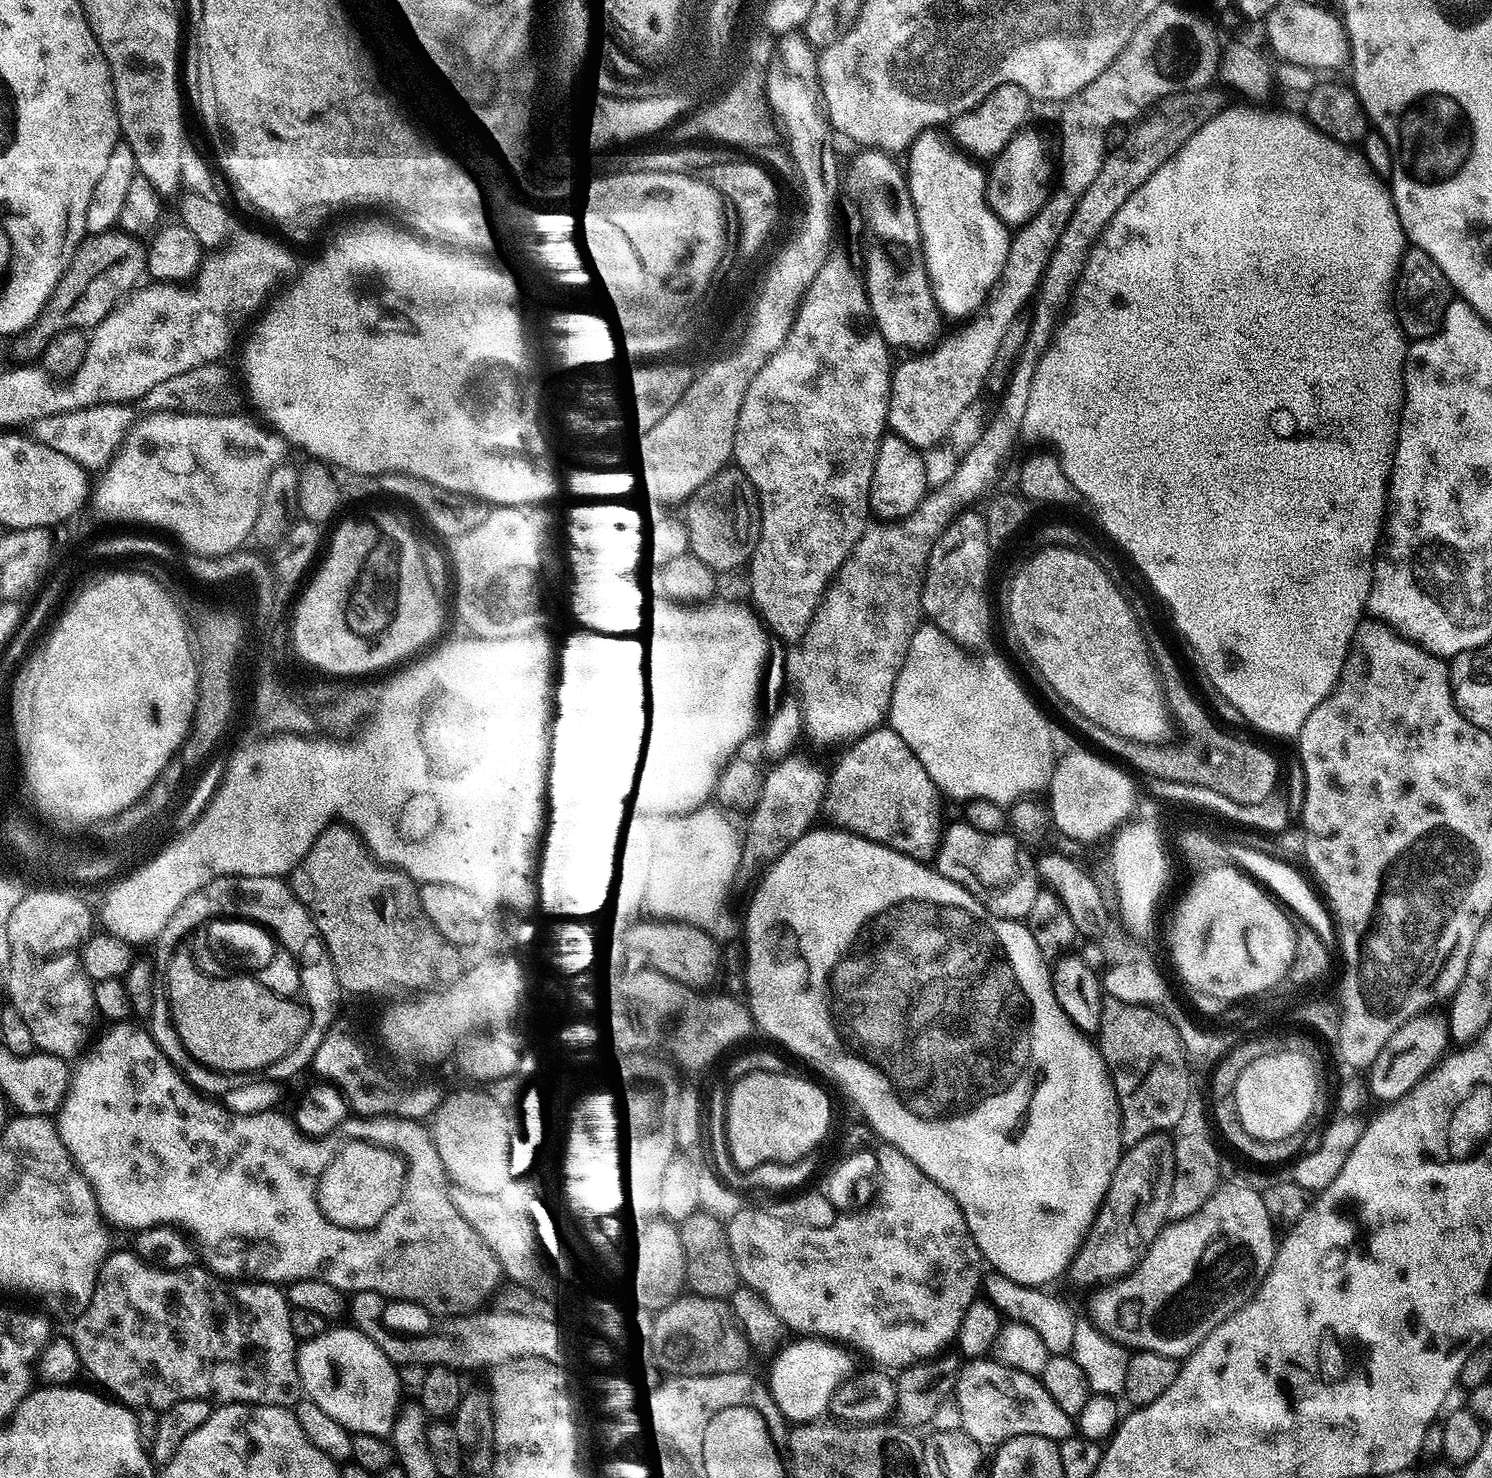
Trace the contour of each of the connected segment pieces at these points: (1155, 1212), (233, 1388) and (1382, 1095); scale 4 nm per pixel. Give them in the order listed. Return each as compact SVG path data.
M1167 1131L1150 1134L1124 1150L1094 1222L1071 1262L1070 1276L1080 1284L1096 1286L1135 1268L1168 1220L1175 1169L1172 1138Z
M135 1251L130 1252L116 1252L105 1256L103 1264L100 1265L100 1271L96 1273L96 1285L92 1291L92 1297L86 1302L84 1313L80 1316L80 1321L73 1326L72 1332L70 1331L70 1339L74 1347L76 1347L76 1353L80 1356L80 1362L85 1373L89 1372L98 1383L101 1384L101 1389L109 1388L111 1395L115 1397L117 1401L123 1402L125 1405L131 1406L133 1409L141 1410L149 1404L152 1408L160 1408L159 1410L167 1410L174 1404L180 1403L182 1400L207 1400L209 1402L215 1402L217 1405L222 1404L271 1404L273 1406L283 1405L283 1400L287 1398L288 1392L284 1387L288 1384L288 1372L290 1376L290 1369L294 1364L294 1357L298 1351L297 1345L292 1345L292 1328L288 1325L288 1300L280 1293L281 1289L277 1285L271 1282L232 1282L227 1286L229 1288L199 1288L194 1281L188 1276L183 1276L180 1272L167 1272L164 1268L151 1268L147 1259L141 1258Z
M1429 1011L1407 1020L1382 1046L1378 1058L1374 1058L1371 1068L1367 1069L1366 1081L1371 1099L1391 1102L1400 1100L1417 1082L1440 1063L1450 1048L1448 1021L1443 1015Z

